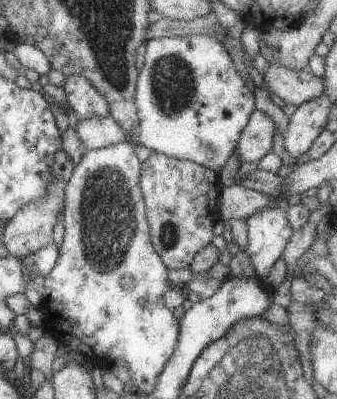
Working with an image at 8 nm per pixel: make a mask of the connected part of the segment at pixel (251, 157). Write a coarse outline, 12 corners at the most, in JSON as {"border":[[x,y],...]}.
{"border":[[255,109],[240,134],[241,163],[273,149],[276,123]]}

